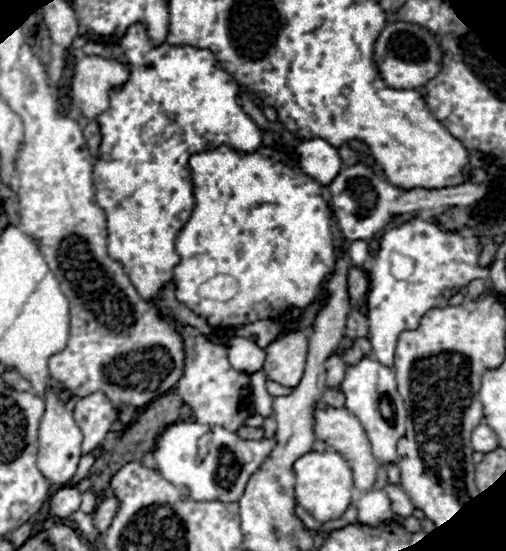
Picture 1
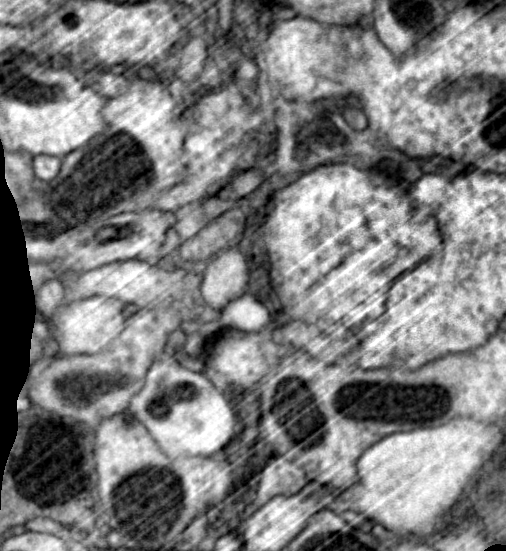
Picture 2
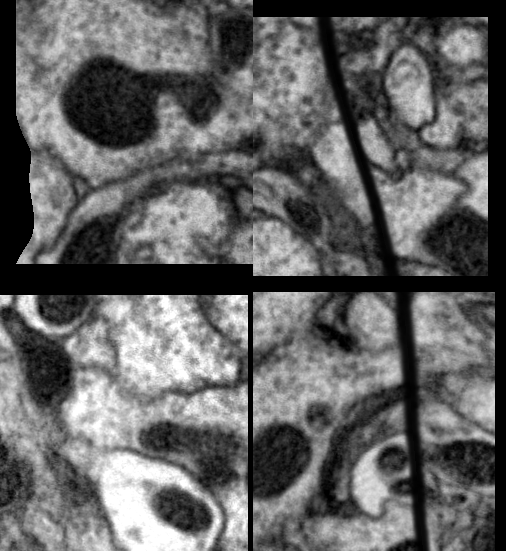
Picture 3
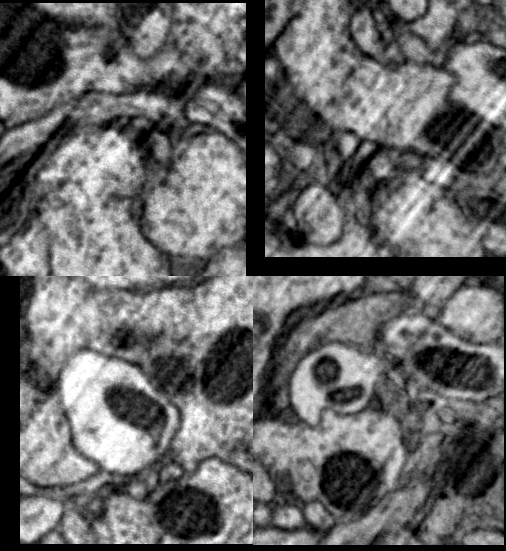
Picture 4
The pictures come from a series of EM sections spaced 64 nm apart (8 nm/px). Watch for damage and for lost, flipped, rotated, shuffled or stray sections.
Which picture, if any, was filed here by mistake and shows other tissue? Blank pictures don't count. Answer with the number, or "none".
none

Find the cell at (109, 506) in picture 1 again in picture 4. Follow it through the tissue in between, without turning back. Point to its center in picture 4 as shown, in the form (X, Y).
(319, 521)

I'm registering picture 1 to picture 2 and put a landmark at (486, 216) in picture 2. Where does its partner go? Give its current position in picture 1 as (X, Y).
(194, 102)

